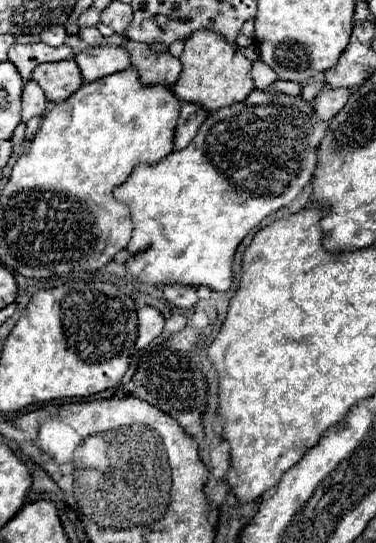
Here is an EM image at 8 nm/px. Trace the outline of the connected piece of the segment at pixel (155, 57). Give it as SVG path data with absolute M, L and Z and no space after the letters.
M125 41L123 47L131 55L131 65L139 69L141 81L147 85L153 83L165 83L173 85L183 69L179 59L173 59L167 47L161 43L137 43L137 41Z

